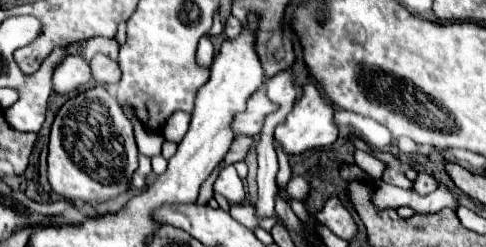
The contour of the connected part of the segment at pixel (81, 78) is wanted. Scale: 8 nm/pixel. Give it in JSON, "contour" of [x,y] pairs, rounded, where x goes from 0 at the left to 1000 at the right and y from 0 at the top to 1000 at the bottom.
{"contour":[[[142,227],[113,275],[109,372],[121,389],[154,389],[187,340],[187,283],[171,235]]]}

